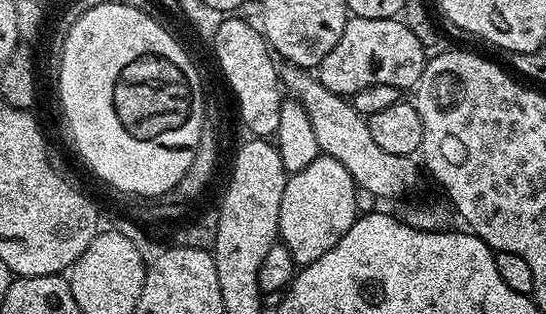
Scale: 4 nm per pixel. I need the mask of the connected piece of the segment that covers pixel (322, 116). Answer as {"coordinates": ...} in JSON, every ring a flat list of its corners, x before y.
{"coordinates":[[285,65,280,70,280,80,283,89,291,93,289,95,293,101,305,108,321,153,338,160,350,172,351,178,363,193,365,191,380,198,398,198,417,184,420,173,417,161,411,155,396,156,378,147,370,134,367,119,354,109,351,101,330,92,313,73,303,67]]}

